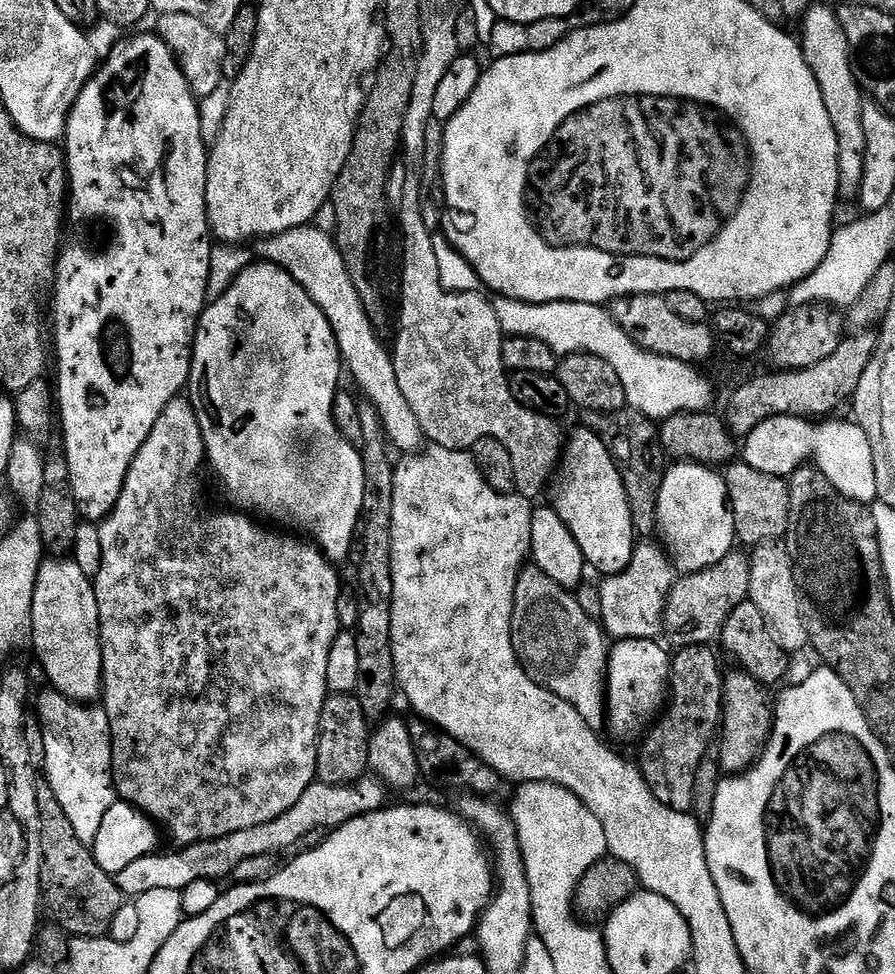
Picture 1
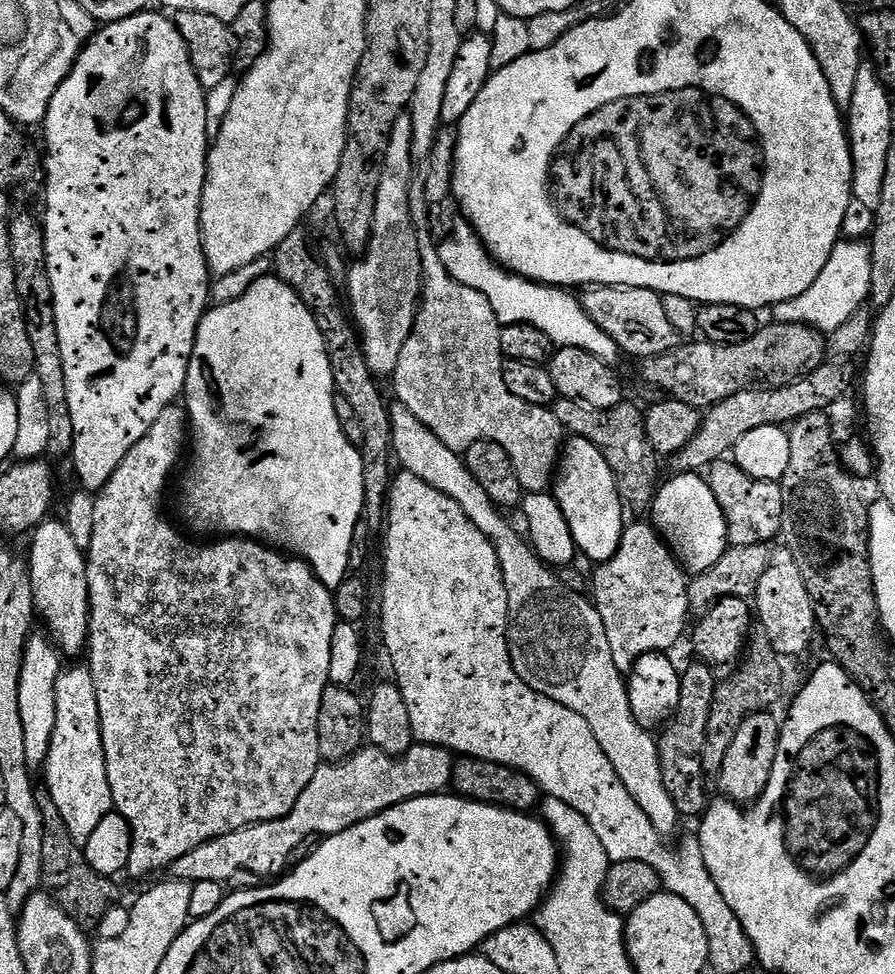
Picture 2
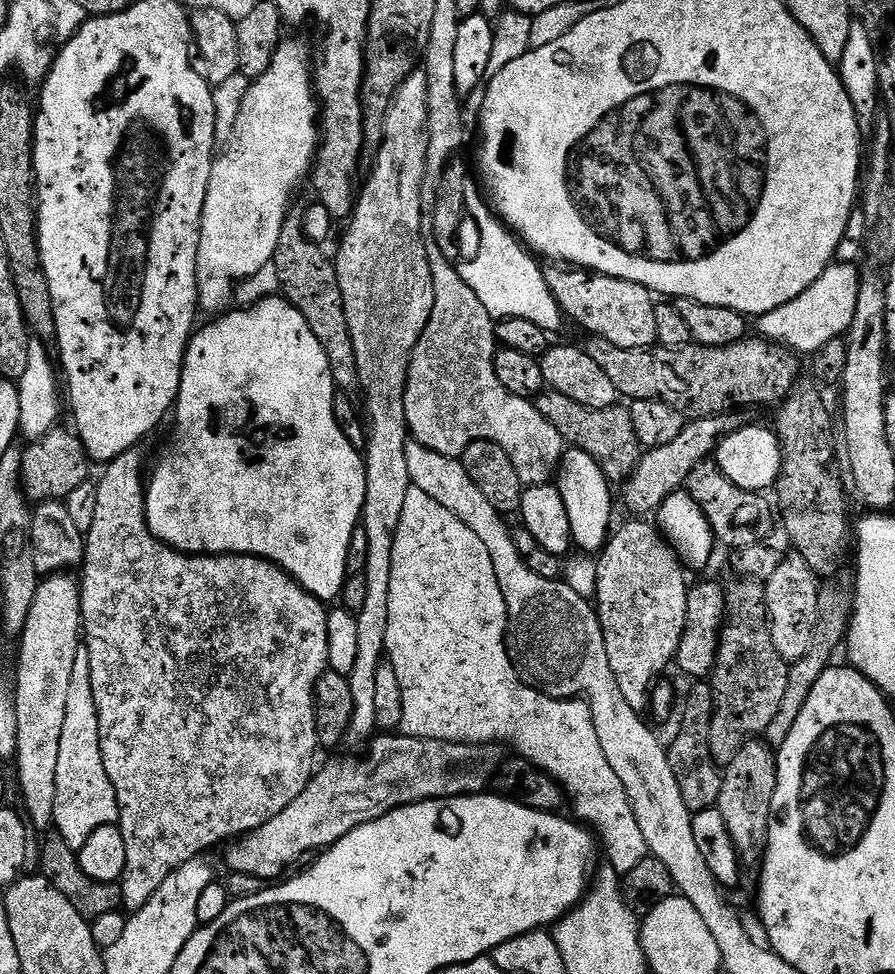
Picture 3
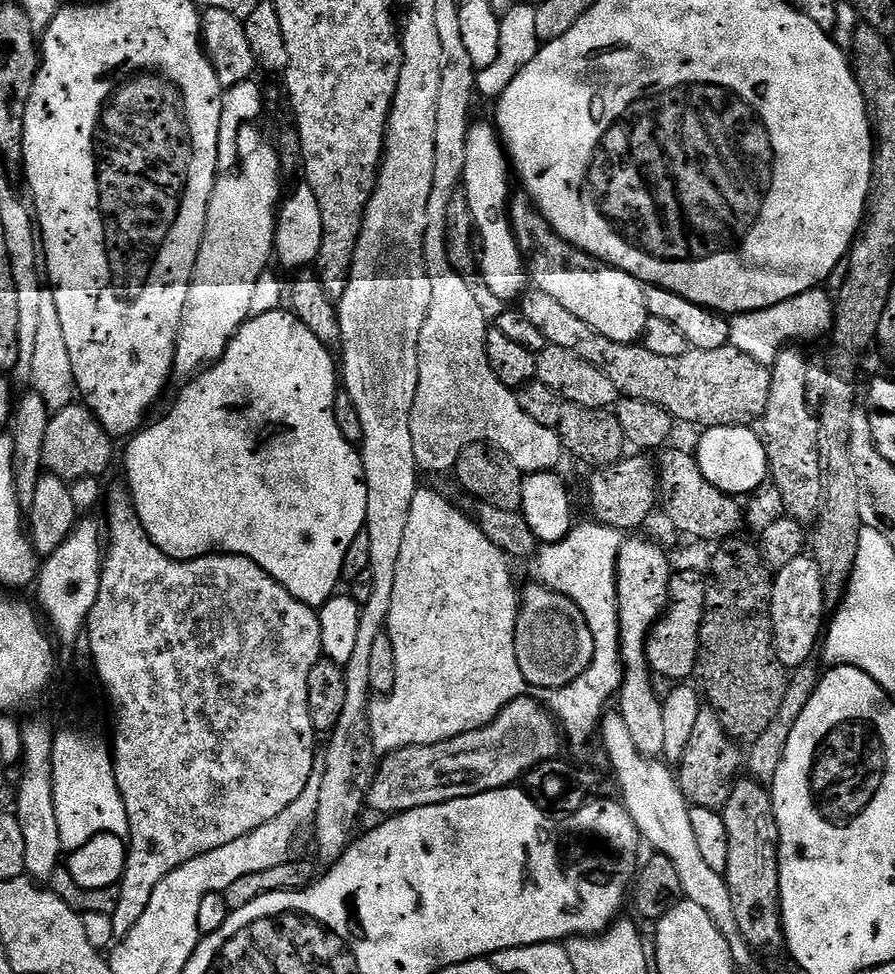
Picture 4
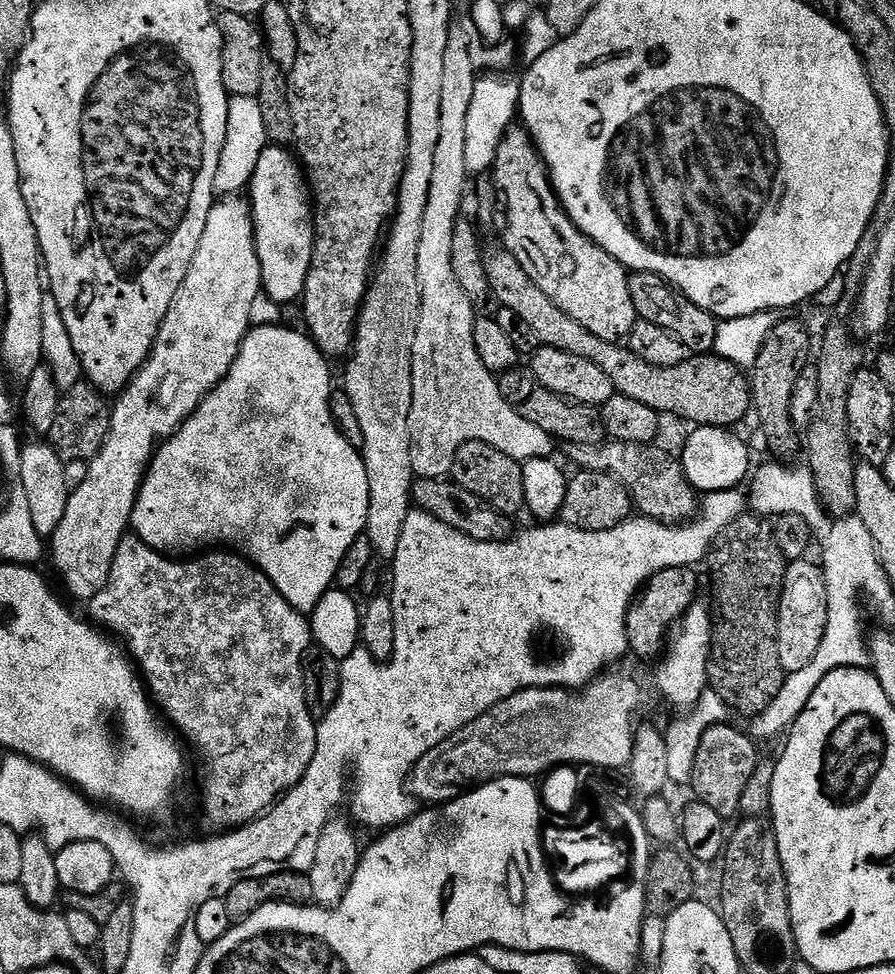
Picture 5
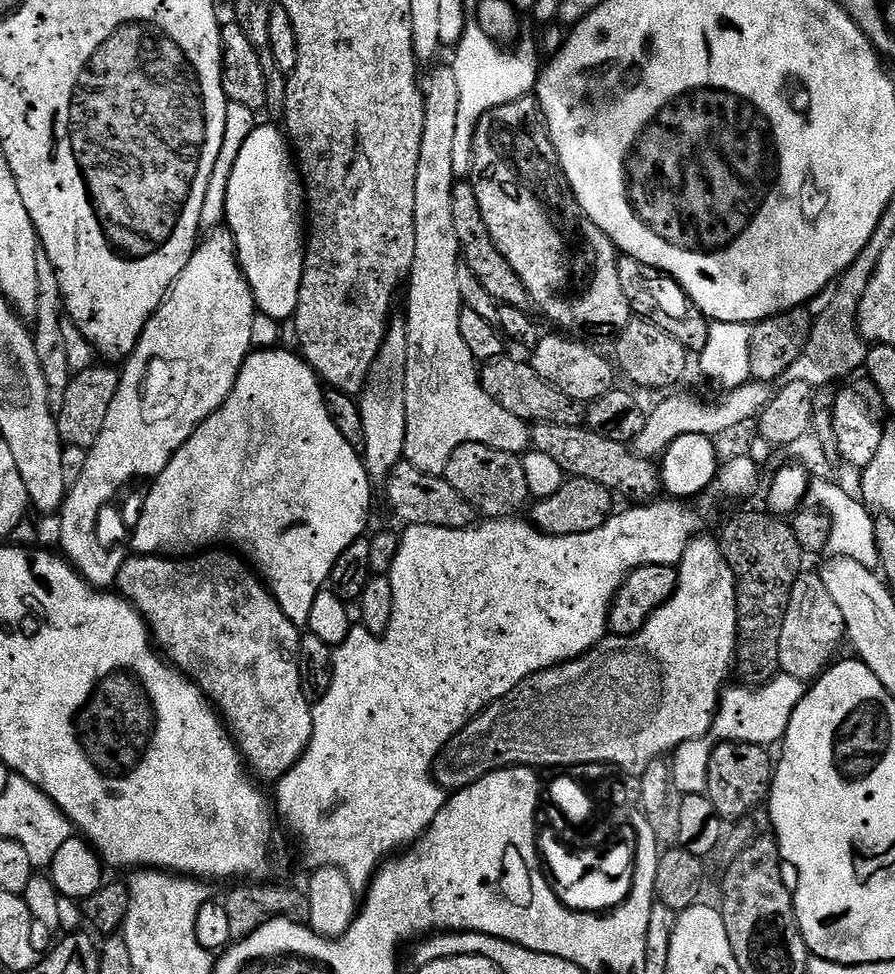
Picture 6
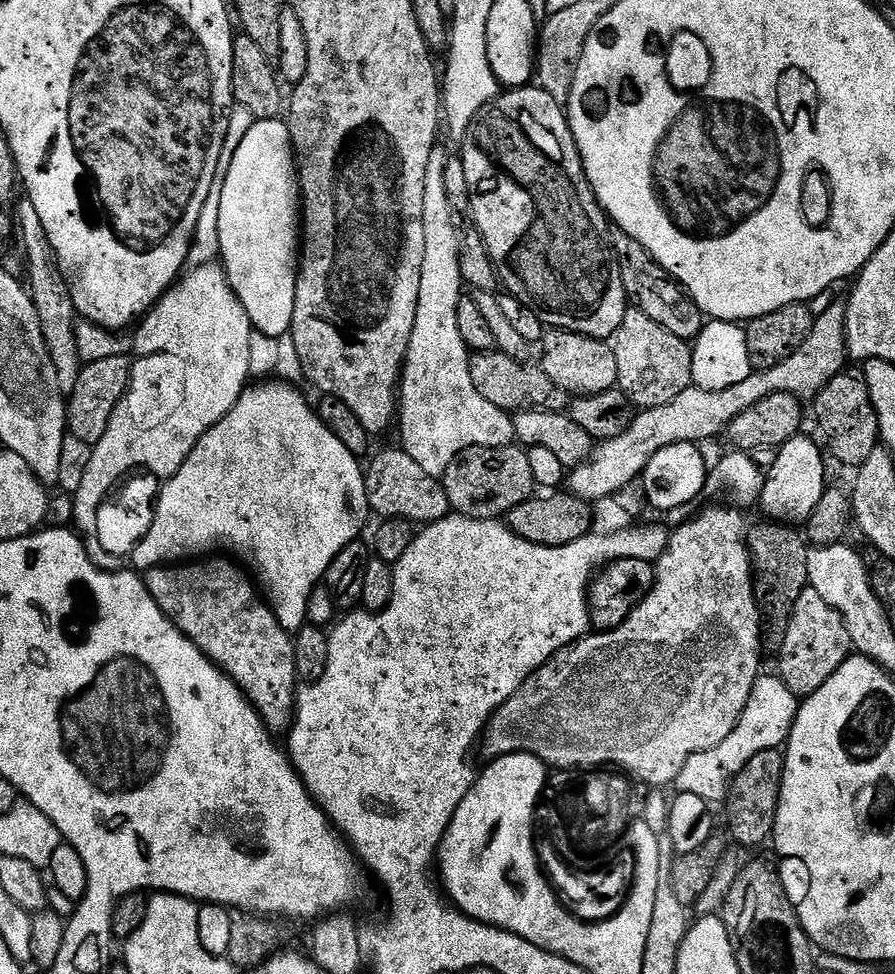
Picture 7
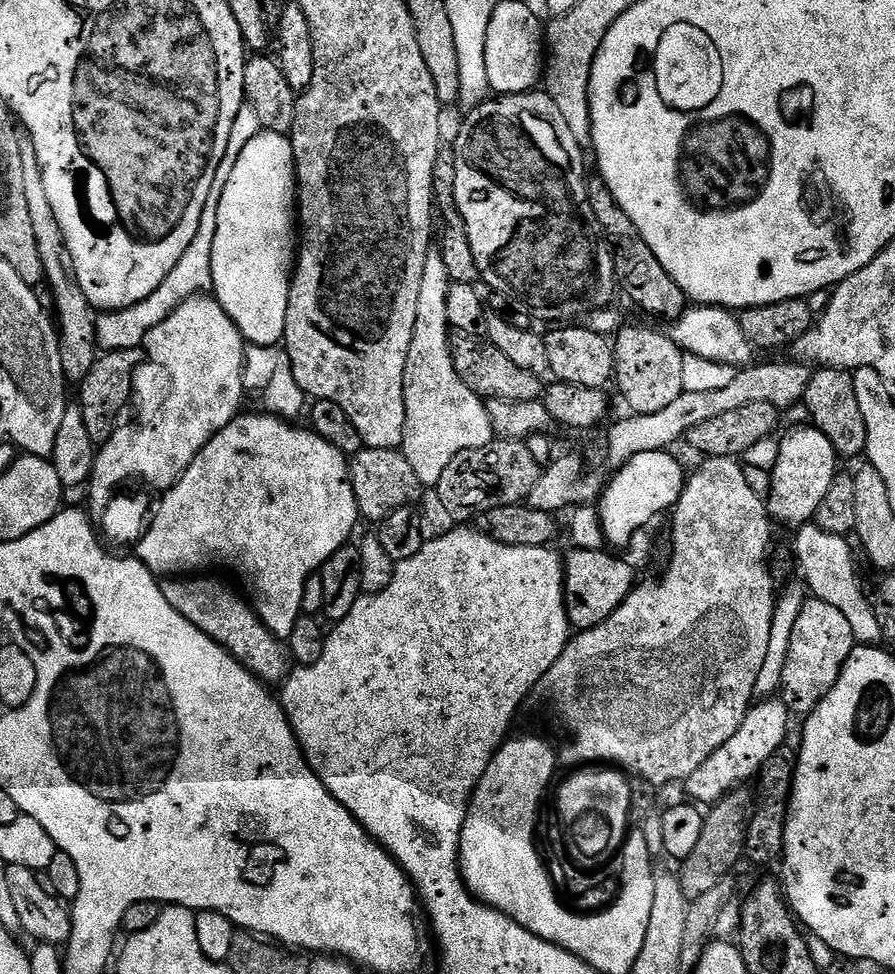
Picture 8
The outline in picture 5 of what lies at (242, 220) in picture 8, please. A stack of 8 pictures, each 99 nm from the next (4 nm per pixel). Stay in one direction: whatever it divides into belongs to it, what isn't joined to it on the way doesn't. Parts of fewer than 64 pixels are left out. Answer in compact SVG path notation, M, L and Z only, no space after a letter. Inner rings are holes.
M275 146L265 148L262 158L258 158L250 185L262 292L278 305L303 297L316 241L310 189L297 157L289 149L288 152Z

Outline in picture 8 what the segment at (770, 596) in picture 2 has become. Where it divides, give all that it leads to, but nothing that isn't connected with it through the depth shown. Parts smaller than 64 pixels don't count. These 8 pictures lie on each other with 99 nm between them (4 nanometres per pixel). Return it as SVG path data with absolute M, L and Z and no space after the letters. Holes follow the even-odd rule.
M805 599L802 614L798 614L798 622L794 622L794 634L790 634L790 654L786 654L780 683L784 705L793 717L807 717L822 702L822 698L830 694L857 644L854 630L850 630L850 621L842 615L842 610L830 606L830 602Z

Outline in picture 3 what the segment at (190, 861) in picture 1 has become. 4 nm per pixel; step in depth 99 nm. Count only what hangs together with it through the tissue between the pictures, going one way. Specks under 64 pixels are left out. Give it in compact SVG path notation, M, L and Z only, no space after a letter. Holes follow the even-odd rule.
M403 734L377 735L371 741L371 748L372 753L365 760L332 760L324 769L321 767L313 775L306 790L302 790L302 794L298 794L298 798L294 798L294 802L290 802L290 806L286 806L282 814L270 818L270 822L249 832L247 836L237 839L234 844L236 849L232 852L231 871L255 876L261 882L275 881L283 877L285 875L283 872L295 860L302 859L307 852L315 853L317 850L331 848L343 836L350 834L350 830L366 822L374 822L390 814L390 810L407 804L417 804L423 800L446 800L449 796L471 796L483 793L487 789L484 787L487 784L489 787L495 781L496 773L506 759L505 753L500 753L503 752L501 745L495 742L459 744L449 740L431 740Z

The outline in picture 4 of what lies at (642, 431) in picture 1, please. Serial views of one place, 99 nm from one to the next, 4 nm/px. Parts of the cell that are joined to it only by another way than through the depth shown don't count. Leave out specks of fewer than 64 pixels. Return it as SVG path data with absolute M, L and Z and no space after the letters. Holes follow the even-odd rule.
M533 382L519 389L518 397L522 410L534 418L546 430L554 430L558 434L561 449L565 453L573 452L584 464L592 464L593 469L604 468L608 464L616 464L625 455L626 441L622 434L622 426L618 426L615 411L603 408L587 408L578 406L550 390L545 384Z

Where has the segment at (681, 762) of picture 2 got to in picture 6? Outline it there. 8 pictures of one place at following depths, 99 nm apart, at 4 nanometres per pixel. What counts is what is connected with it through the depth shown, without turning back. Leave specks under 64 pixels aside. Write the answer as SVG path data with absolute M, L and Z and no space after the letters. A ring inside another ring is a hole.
M720 742L708 757L707 798L721 821L735 822L757 811L767 801L774 775L774 756L759 744Z

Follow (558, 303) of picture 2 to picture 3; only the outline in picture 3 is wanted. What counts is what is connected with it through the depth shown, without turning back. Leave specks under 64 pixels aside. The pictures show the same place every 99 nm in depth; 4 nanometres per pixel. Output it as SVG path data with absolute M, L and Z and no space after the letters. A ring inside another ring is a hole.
M476 190L468 193L466 212L471 223L472 220L476 223L480 245L476 248L473 260L465 259L459 265L460 277L466 282L466 286L470 286L470 290L474 290L474 294L478 294L478 302L482 302L482 306L486 306L486 310L494 318L526 318L534 322L534 326L542 326L544 332L555 334L560 328L562 313L554 294L548 289L545 269L540 268L541 261L493 211L489 201L481 196Z

